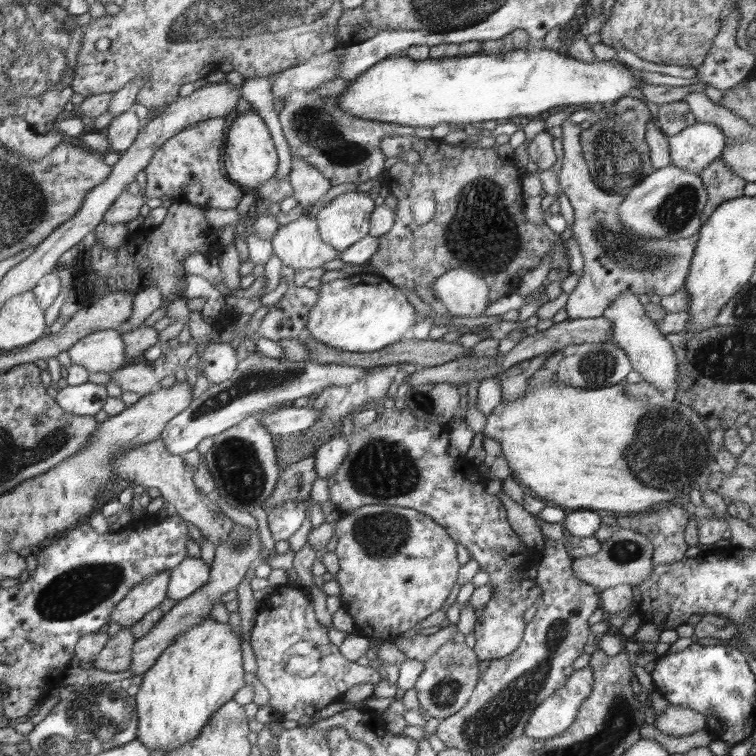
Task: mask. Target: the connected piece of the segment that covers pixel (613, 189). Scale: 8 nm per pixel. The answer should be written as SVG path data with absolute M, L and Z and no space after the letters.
M628 95L612 103L608 114L599 122L581 132L581 146L584 159L597 185L609 195L626 196L634 185L644 180L655 168L651 163L651 150L646 143L646 126L652 119L648 102Z

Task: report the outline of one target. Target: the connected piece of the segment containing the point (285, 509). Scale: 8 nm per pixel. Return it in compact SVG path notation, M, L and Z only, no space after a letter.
M287 501L268 514L268 525L275 542L288 541L306 520L307 504L304 501Z

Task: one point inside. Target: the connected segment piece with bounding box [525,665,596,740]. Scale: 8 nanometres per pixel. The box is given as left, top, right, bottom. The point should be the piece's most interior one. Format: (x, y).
(552, 718)

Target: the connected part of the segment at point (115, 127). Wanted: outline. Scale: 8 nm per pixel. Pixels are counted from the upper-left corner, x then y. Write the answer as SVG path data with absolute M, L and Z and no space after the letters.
M129 110L112 119L110 125L103 132L107 137L110 148L121 154L134 144L137 134L141 130L141 119Z

